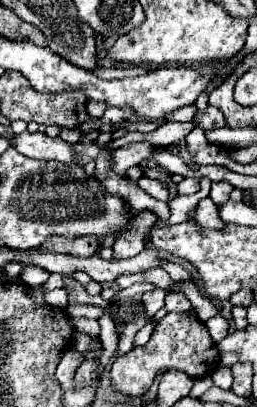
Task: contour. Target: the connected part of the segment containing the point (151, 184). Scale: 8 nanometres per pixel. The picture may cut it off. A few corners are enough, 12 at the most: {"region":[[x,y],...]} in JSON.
{"region":[[143,176],[139,186],[152,197],[168,202],[169,191],[158,180]]}

